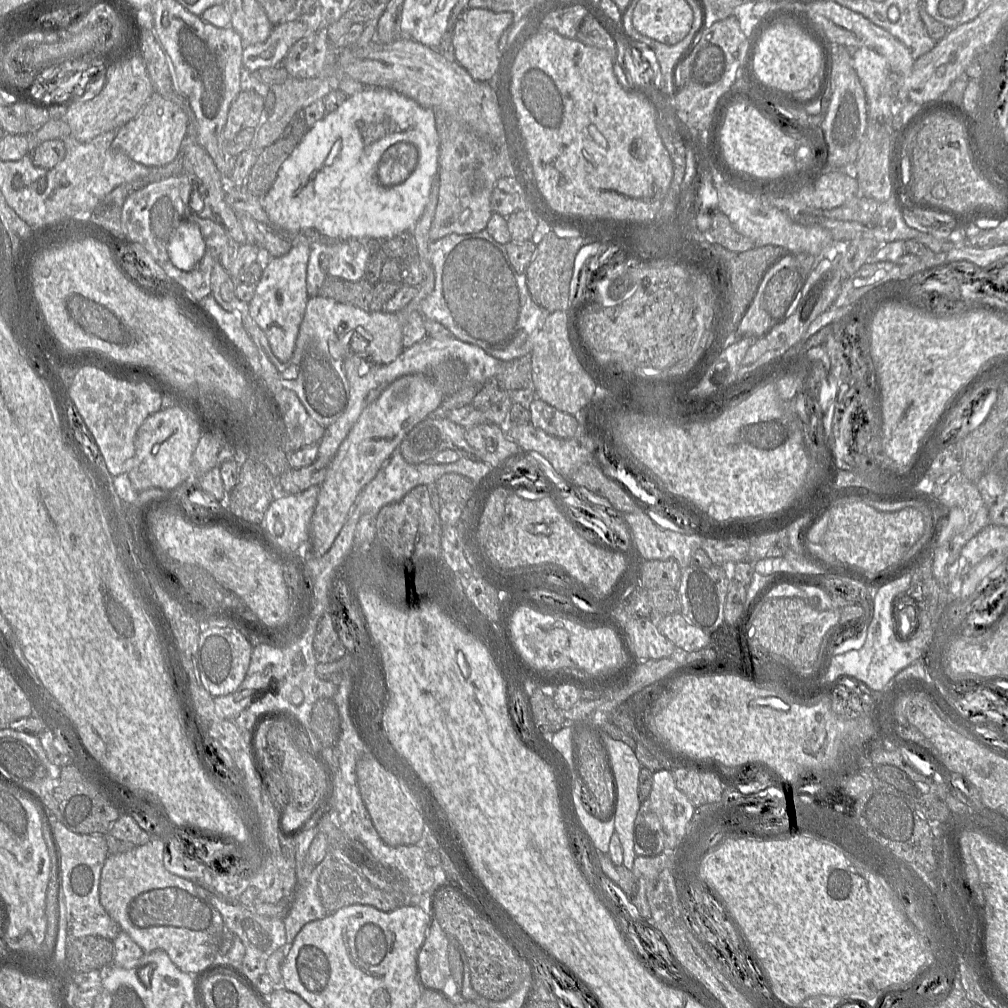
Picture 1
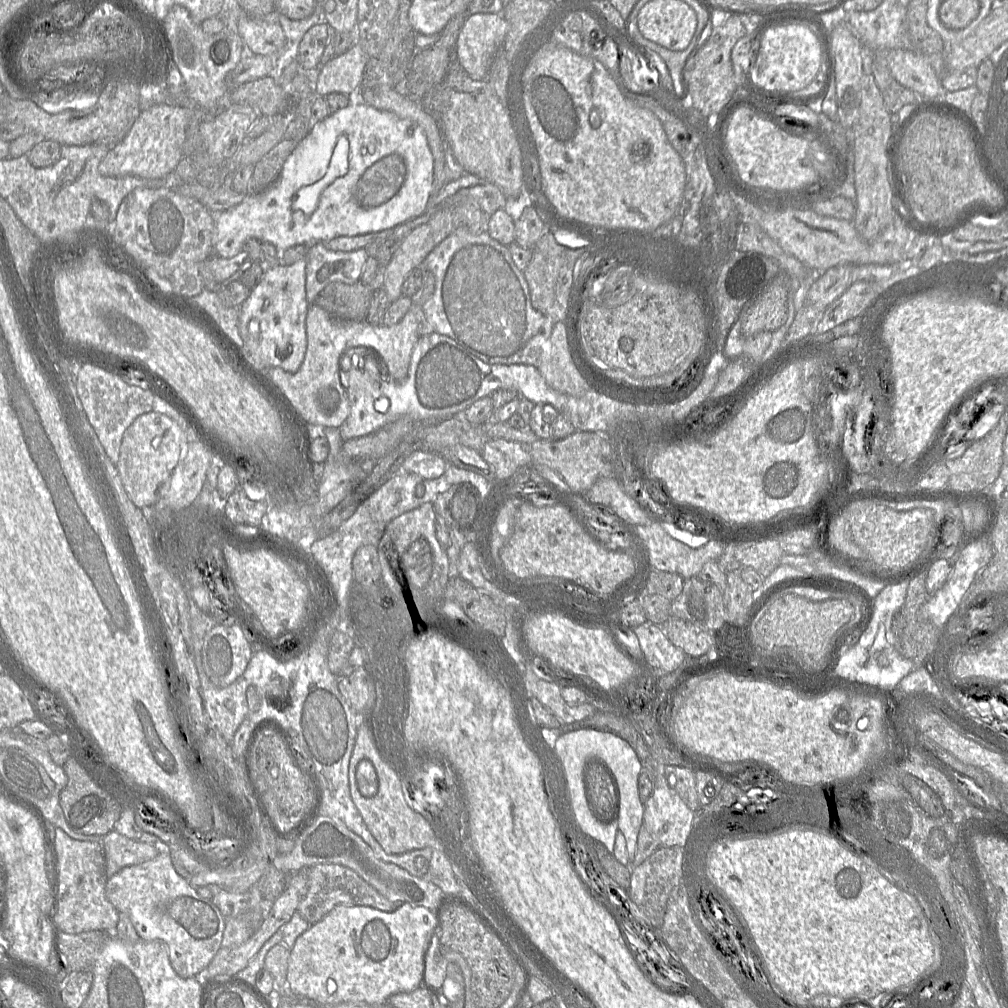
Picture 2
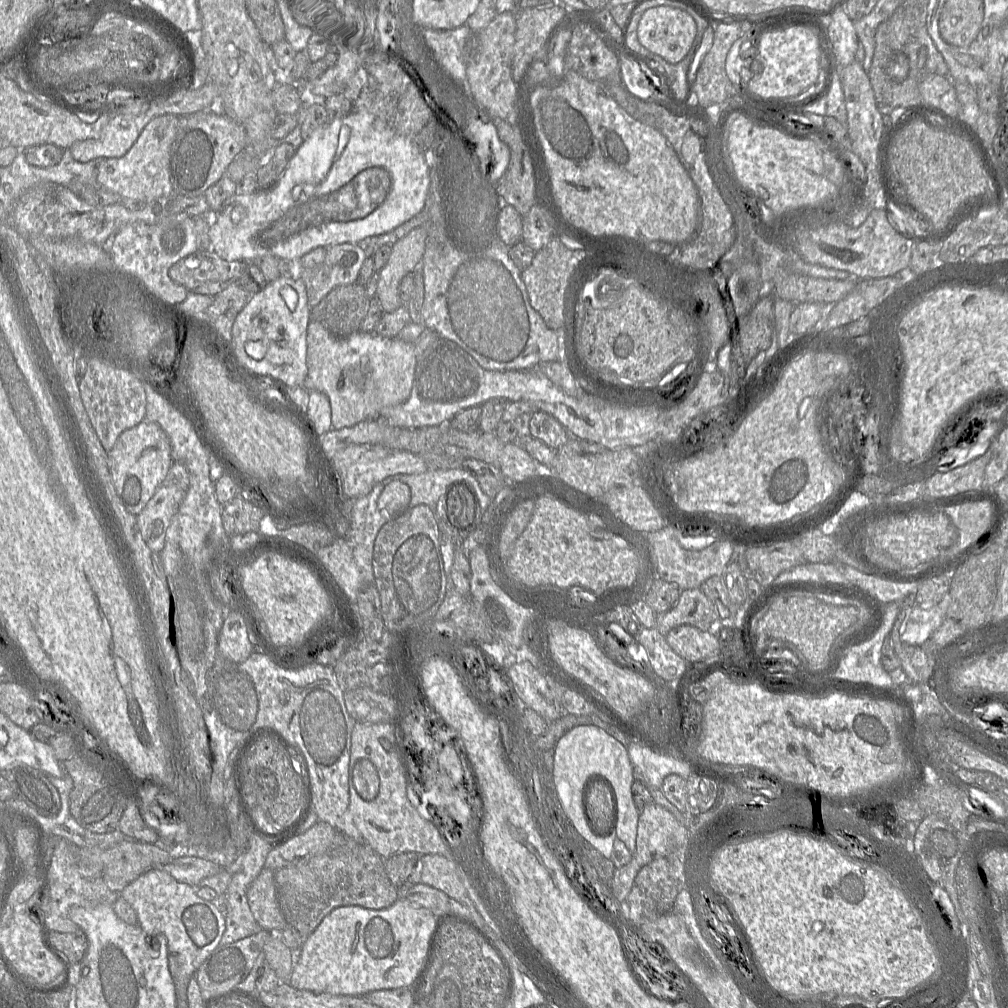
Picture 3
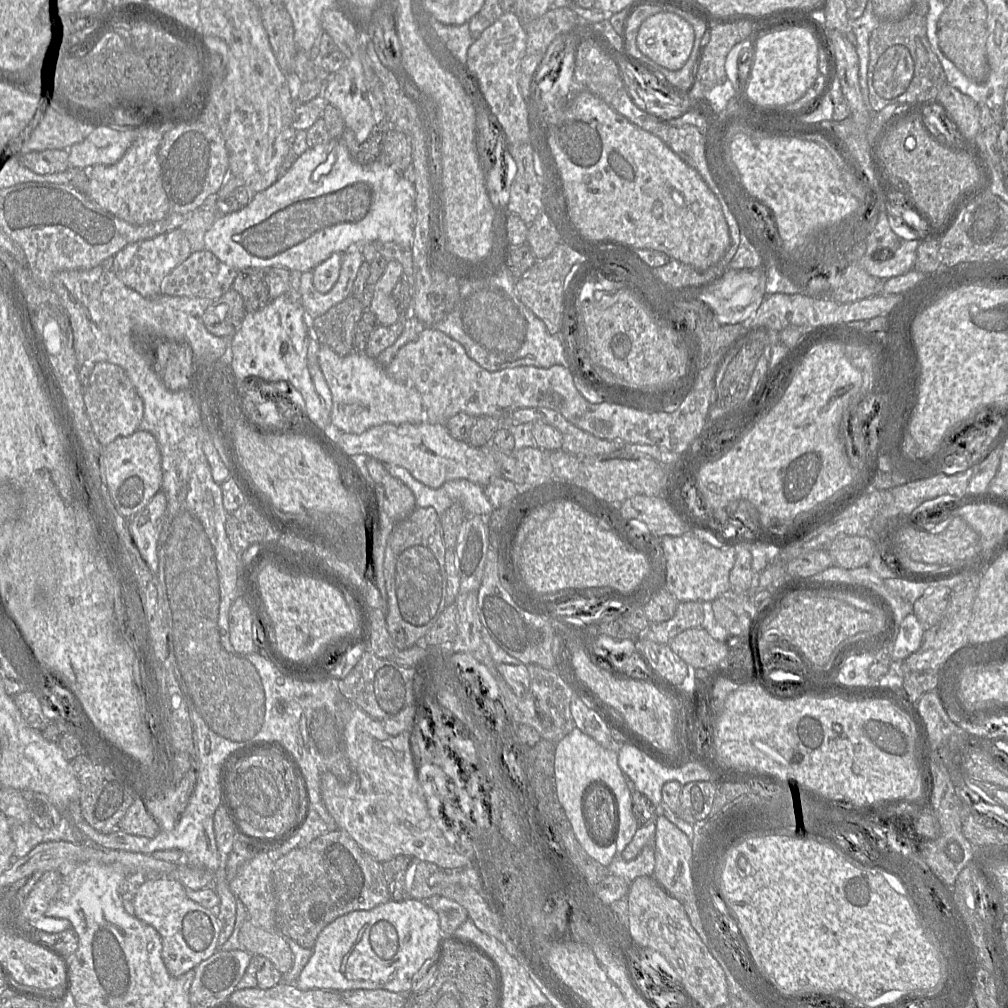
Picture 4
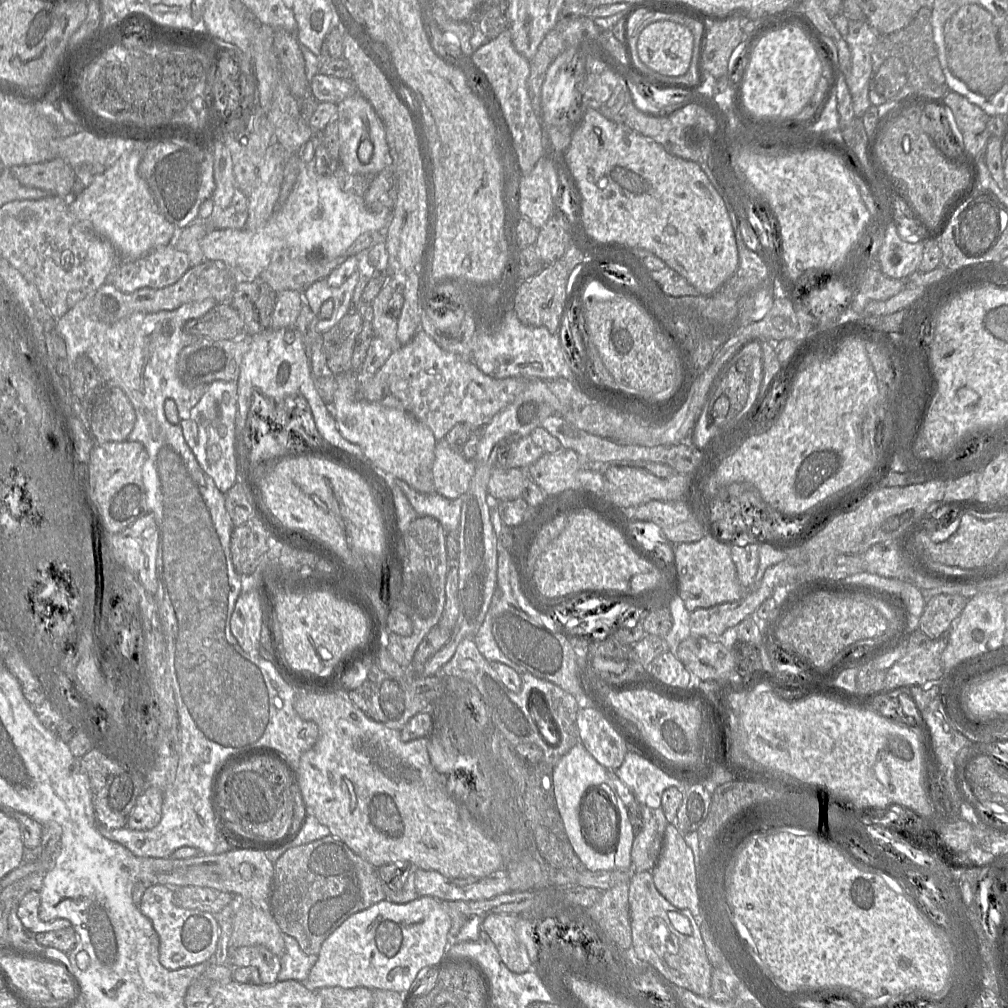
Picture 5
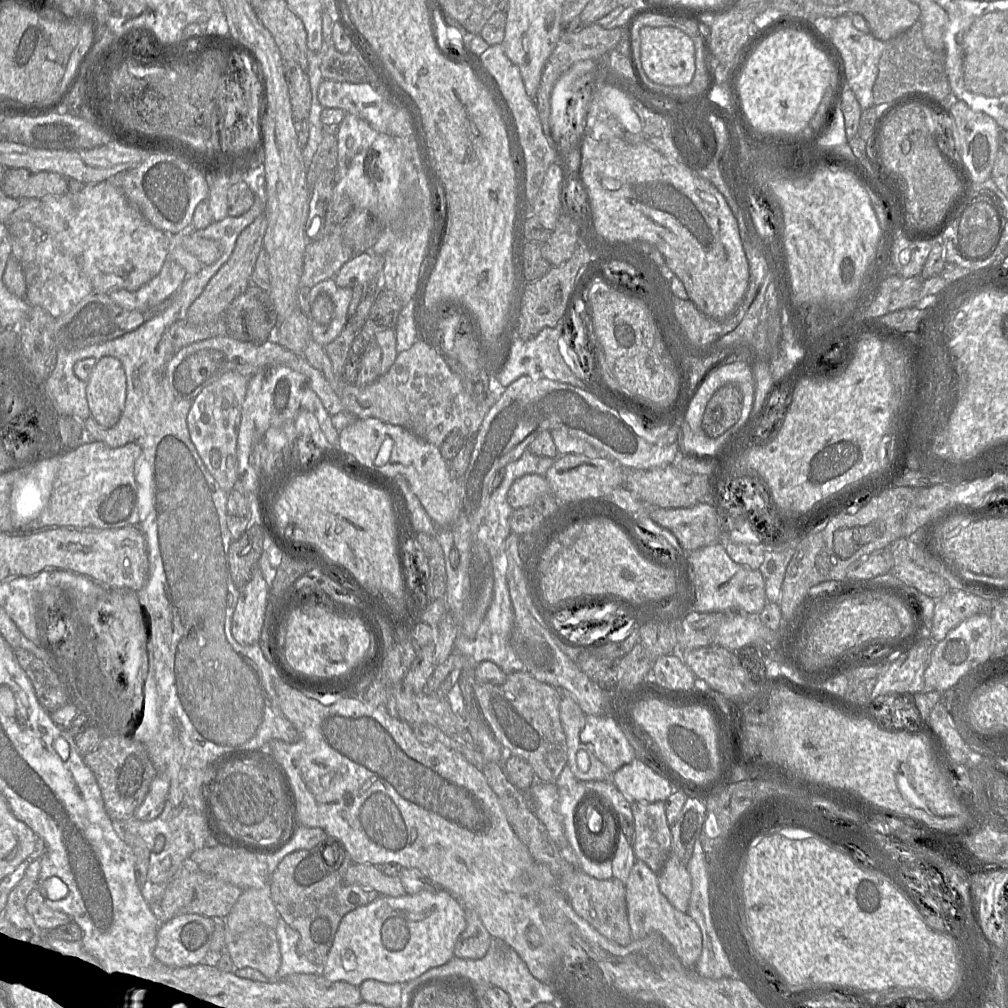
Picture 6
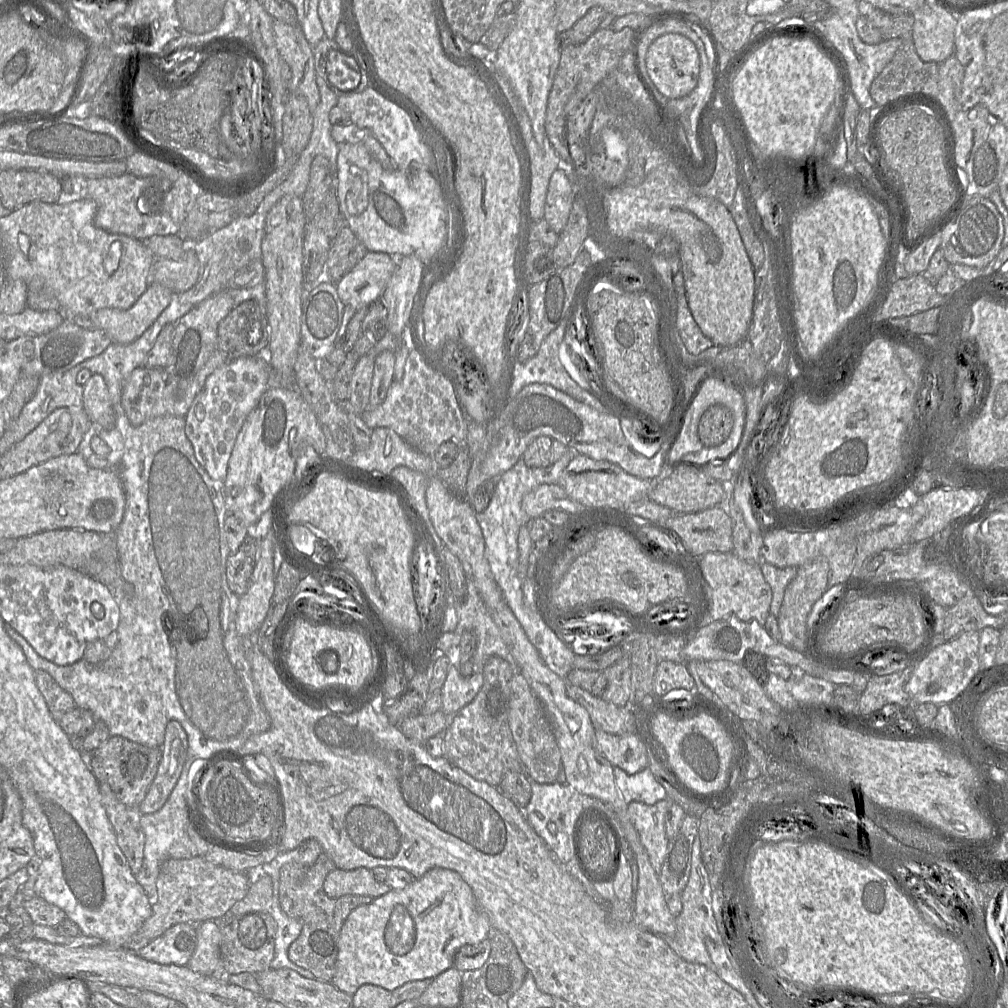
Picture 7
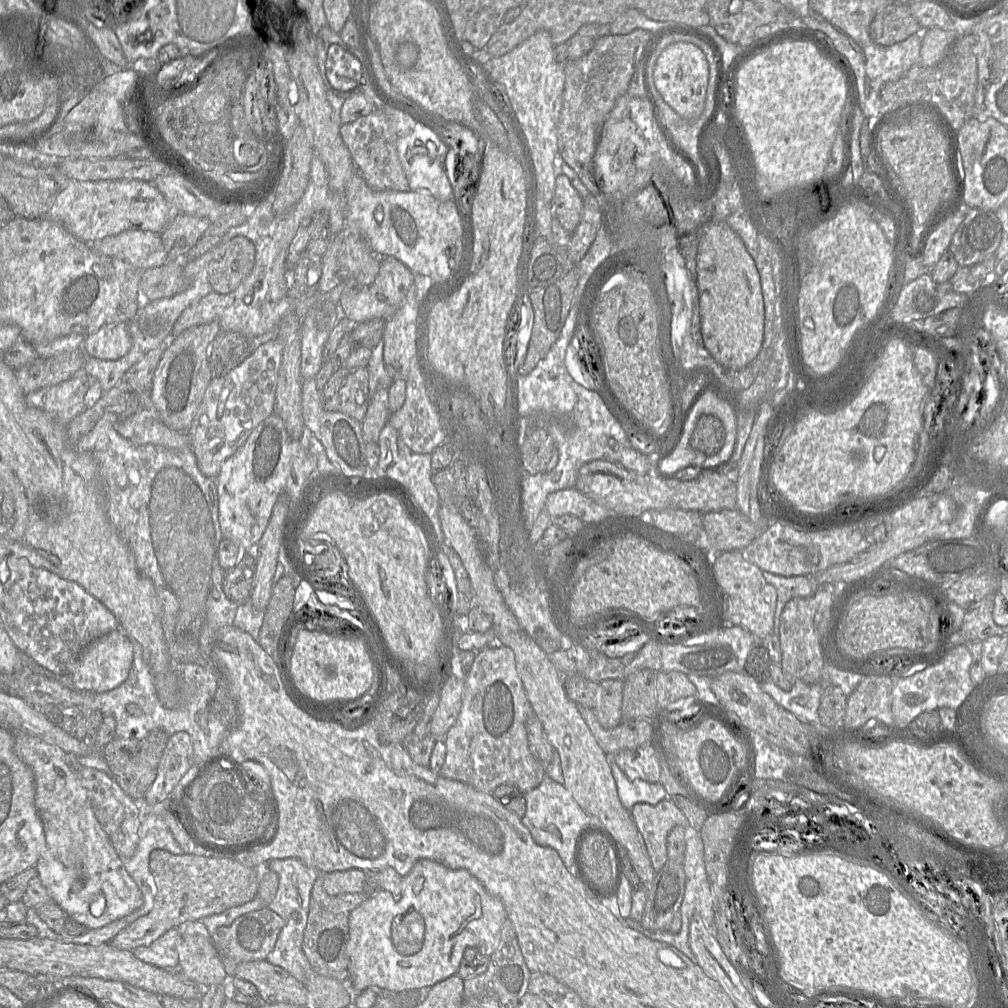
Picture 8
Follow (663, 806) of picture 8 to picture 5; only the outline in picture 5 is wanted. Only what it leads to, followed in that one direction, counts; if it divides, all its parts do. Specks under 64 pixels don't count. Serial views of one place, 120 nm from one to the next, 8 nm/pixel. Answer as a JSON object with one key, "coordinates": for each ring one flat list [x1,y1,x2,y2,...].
{"coordinates":[[641,805,644,826,635,836,631,860,633,871,652,871,661,854,666,827,669,824,663,807]]}

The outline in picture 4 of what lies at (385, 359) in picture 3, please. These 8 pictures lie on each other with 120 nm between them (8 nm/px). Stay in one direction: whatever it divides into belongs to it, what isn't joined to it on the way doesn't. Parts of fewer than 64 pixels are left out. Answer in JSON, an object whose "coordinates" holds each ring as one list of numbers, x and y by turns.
{"coordinates":[[321,345,318,362,332,395,331,423,341,432,361,434,382,424,426,422,418,391,393,380,376,359,364,352,354,351,347,356,339,356]]}

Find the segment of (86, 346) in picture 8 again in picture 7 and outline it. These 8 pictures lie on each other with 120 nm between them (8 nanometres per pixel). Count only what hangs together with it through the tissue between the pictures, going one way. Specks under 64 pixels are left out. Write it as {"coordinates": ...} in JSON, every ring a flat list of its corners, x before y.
{"coordinates":[[150,282,146,291,128,309,102,308,88,317,94,328,105,331,113,343,129,344,138,339,169,305,173,292]]}

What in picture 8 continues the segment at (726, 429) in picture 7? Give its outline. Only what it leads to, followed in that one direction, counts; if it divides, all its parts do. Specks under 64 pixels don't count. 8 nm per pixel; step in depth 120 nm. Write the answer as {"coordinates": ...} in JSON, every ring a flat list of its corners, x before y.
{"coordinates":[[703,414,698,419,690,438,690,446,705,455,714,455,724,446,725,427,722,421,711,414]]}

